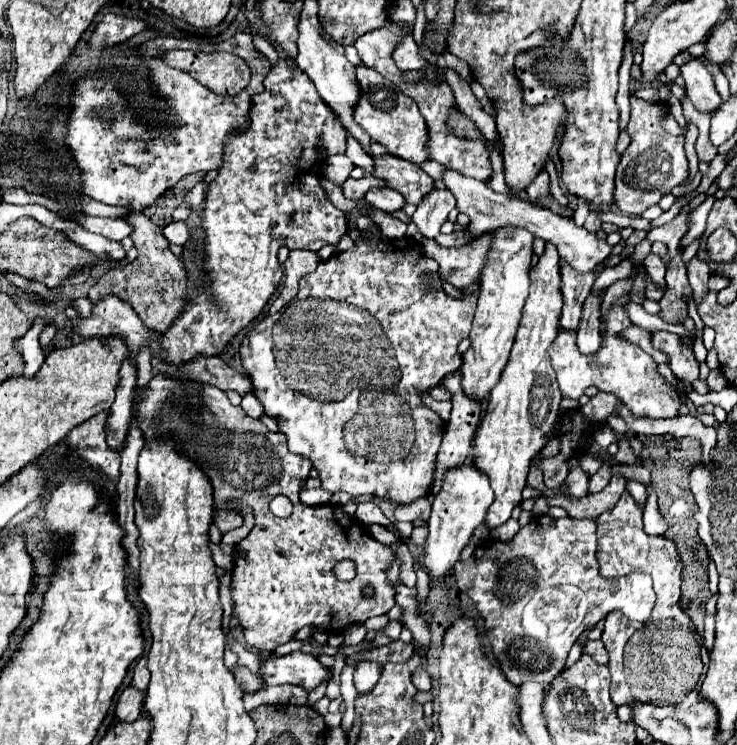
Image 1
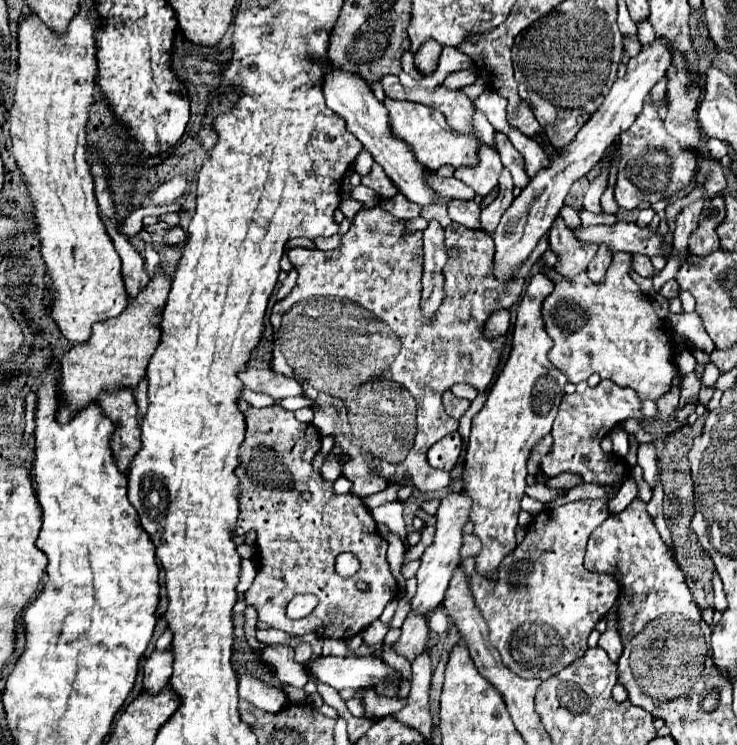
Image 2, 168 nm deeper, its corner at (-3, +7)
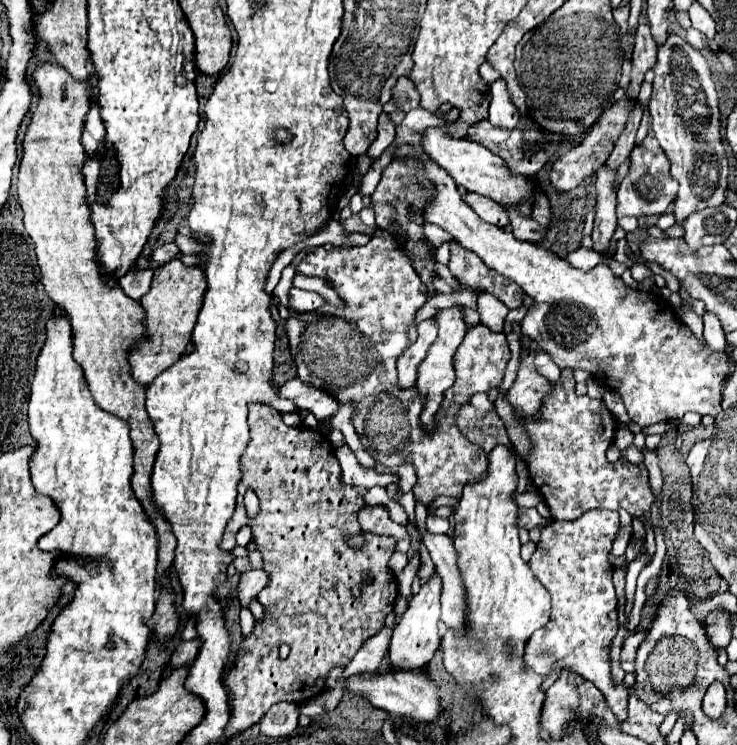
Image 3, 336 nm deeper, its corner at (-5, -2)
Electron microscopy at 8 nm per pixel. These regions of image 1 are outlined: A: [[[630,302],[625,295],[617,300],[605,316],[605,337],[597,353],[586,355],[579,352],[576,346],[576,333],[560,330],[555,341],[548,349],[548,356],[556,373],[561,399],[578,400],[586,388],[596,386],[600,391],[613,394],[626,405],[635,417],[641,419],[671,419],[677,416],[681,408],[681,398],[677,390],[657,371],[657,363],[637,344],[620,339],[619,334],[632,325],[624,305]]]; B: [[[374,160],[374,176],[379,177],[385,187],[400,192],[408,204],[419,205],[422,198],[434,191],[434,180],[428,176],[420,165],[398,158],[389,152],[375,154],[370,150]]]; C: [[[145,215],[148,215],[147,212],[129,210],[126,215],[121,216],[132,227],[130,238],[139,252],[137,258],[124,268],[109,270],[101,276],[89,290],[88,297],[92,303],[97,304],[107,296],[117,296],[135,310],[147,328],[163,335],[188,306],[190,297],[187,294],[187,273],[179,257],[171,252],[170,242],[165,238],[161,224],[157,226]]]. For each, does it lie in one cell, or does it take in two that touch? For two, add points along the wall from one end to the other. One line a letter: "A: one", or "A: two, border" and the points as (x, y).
A: one
B: one
C: one

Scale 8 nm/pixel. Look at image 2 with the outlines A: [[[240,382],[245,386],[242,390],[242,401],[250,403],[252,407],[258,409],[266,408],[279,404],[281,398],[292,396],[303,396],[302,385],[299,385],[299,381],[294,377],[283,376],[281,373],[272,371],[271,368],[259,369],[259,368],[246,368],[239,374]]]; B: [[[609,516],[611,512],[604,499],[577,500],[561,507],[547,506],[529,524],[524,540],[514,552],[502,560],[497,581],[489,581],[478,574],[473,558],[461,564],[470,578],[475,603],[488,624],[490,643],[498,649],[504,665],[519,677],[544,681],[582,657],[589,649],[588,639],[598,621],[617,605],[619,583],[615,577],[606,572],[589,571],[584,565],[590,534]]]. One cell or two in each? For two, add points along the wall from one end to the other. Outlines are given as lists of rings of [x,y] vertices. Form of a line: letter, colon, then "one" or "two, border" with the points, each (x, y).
A: two, border (245, 387), (247, 386), (256, 391), (260, 390), (270, 396), (280, 398)
B: one

